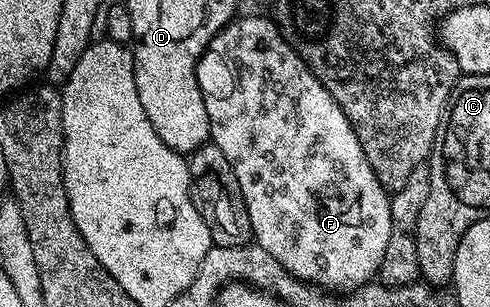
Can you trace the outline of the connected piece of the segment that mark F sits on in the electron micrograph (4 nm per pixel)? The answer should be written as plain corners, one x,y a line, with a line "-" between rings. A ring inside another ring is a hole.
234,16
228,25
223,26
218,33
209,40
209,46
197,60
197,82
199,91
203,95
203,107
207,107
209,120
209,136
212,144
223,151
227,163
235,171
235,179
239,183
239,193
243,195
243,203
247,207
247,217
251,219
253,228
252,240
263,251
267,251
274,259
279,259
291,275
308,281
310,285
320,285
330,291
348,291
366,285
374,280
381,272
383,251
387,251
387,239
391,239
391,200
390,194
379,183
375,171
371,171
371,163
367,163
367,155
363,155
363,147
359,147
359,139
339,103
331,99
327,87
319,83
319,79
307,67
305,60
294,51
285,41
276,20
269,17
241,17

